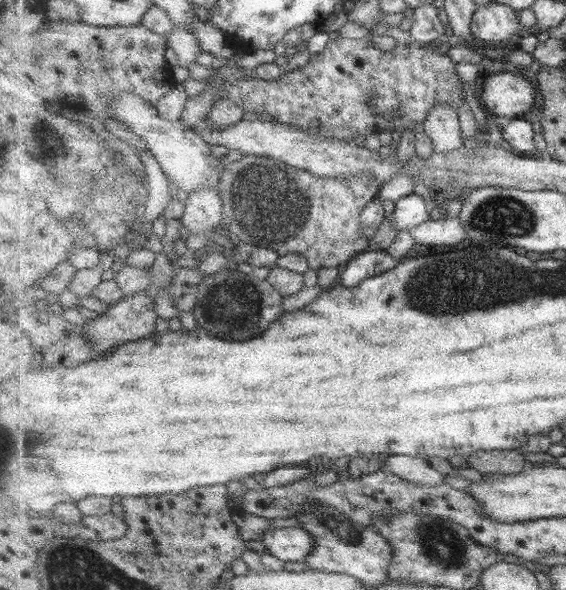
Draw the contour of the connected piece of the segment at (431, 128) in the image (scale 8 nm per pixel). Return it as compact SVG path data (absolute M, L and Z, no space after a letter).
M439 103L430 109L422 130L432 139L439 153L455 151L464 146L460 115L447 103Z

